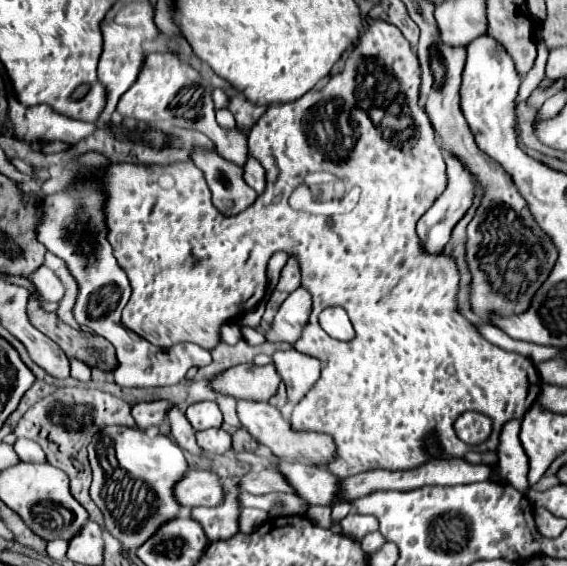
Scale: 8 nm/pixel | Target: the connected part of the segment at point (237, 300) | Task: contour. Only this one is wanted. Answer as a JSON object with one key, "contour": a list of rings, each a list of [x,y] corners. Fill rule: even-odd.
{"contour":[[[367,17],[367,51],[361,51],[361,59],[359,59],[359,51],[353,51],[351,57],[345,61],[343,69],[337,75],[331,75],[327,79],[327,83],[319,91],[321,101],[311,101],[311,95],[303,95],[303,97],[299,97],[297,101],[291,101],[291,103],[269,105],[269,109],[251,127],[249,139],[247,139],[249,141],[249,155],[255,157],[261,163],[261,167],[265,169],[267,189],[245,211],[241,211],[233,217],[225,217],[221,211],[211,209],[211,191],[202,171],[197,169],[193,163],[175,163],[175,165],[167,165],[167,167],[131,165],[131,163],[119,163],[117,165],[115,163],[115,165],[109,165],[107,177],[99,179],[101,181],[99,185],[105,191],[103,213],[105,213],[105,225],[107,225],[107,241],[111,243],[113,255],[115,255],[119,267],[127,273],[127,277],[131,281],[131,287],[133,287],[131,299],[129,299],[127,307],[123,309],[123,323],[125,323],[125,327],[129,327],[131,331],[135,331],[137,335],[141,335],[143,339],[147,339],[149,343],[153,343],[157,347],[171,347],[171,345],[183,343],[183,341],[197,343],[205,349],[217,347],[219,327],[225,321],[233,319],[253,295],[258,293],[258,301],[264,298],[267,289],[266,267],[267,261],[269,261],[269,253],[285,251],[285,253],[291,253],[299,259],[301,277],[303,277],[301,285],[305,289],[309,289],[309,293],[313,295],[313,311],[311,311],[309,323],[303,329],[303,337],[295,343],[295,349],[299,349],[299,351],[303,351],[311,357],[317,357],[321,361],[321,377],[309,389],[309,393],[295,405],[295,409],[291,413],[291,425],[293,425],[293,429],[317,429],[317,433],[329,433],[333,437],[333,441],[337,441],[337,461],[333,461],[333,465],[329,465],[327,471],[331,471],[333,475],[337,475],[341,479],[357,475],[357,473],[373,471],[373,469],[397,471],[397,469],[417,467],[425,459],[423,451],[421,451],[421,439],[429,431],[435,431],[439,435],[439,443],[441,443],[443,453],[447,457],[461,457],[467,451],[489,451],[489,449],[495,451],[497,441],[499,441],[499,433],[501,433],[501,425],[509,419],[523,417],[523,411],[527,411],[537,401],[539,391],[541,391],[539,373],[535,371],[535,365],[529,357],[523,357],[523,355],[511,353],[511,351],[503,351],[503,349],[487,343],[475,331],[475,327],[457,313],[455,295],[457,295],[457,285],[459,285],[459,273],[457,273],[455,261],[449,259],[449,257],[443,257],[443,255],[427,255],[419,247],[419,239],[415,235],[415,225],[417,225],[419,217],[433,205],[433,199],[437,199],[447,189],[447,173],[445,173],[445,161],[441,157],[441,149],[435,141],[435,133],[433,133],[433,127],[429,123],[427,113],[417,103],[419,101],[419,83],[421,83],[419,61],[417,61],[417,55],[411,51],[409,41],[401,35],[401,31],[395,25],[389,25],[385,21],[377,21],[377,19]],[[313,171],[331,171],[339,179],[361,187],[361,197],[359,197],[359,203],[355,205],[355,209],[347,215],[333,215],[333,227],[327,227],[327,217],[325,215],[315,215],[315,217],[301,215],[299,211],[291,209],[289,203],[287,203],[291,193],[303,183],[303,177],[307,173],[313,173]],[[161,173],[171,173],[175,177],[175,187],[173,189],[167,191],[167,189],[159,187],[157,177]],[[331,305],[339,305],[347,311],[351,323],[353,323],[353,329],[355,329],[355,337],[351,341],[333,339],[319,327],[319,323],[317,323],[319,313],[325,307],[331,307]],[[465,411],[479,411],[483,415],[493,417],[493,431],[491,431],[487,441],[483,441],[479,445],[467,445],[461,439],[457,439],[457,435],[453,431],[453,423]]]}

